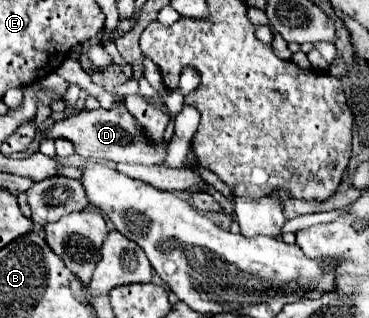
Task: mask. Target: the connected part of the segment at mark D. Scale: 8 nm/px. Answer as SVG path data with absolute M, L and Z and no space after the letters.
M117 104L115 108L111 110L85 110L77 116L71 116L67 120L59 120L59 122L53 122L43 138L65 138L65 140L73 140L75 144L75 152L79 156L85 156L85 158L95 158L95 160L105 160L105 162L111 162L111 164L117 164L117 162L139 162L139 164L163 164L165 156L167 156L167 144L161 142L161 144L147 144L147 140L143 138L143 132L139 132L137 128L137 122L131 118L131 114L127 112L125 104Z

